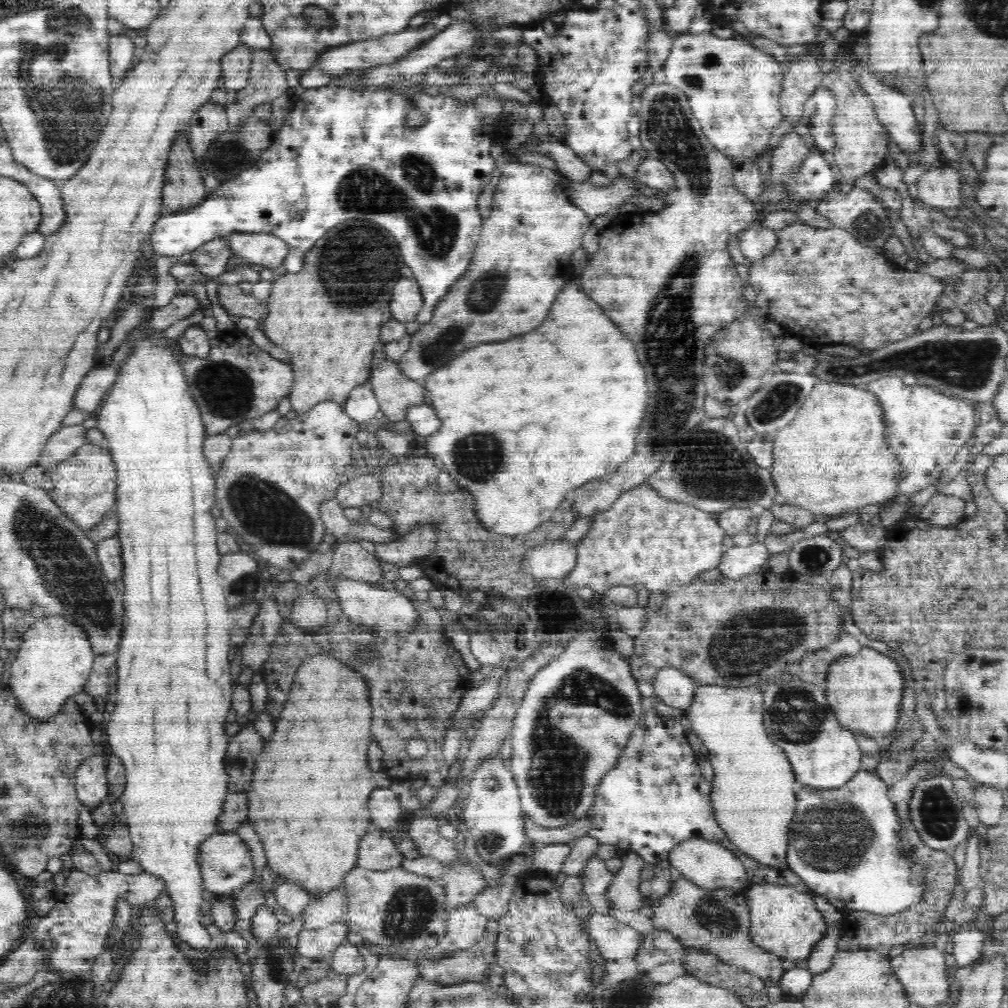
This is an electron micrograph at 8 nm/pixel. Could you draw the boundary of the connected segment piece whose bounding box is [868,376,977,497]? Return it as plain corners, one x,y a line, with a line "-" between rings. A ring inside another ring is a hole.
899,376
880,378
876,382
868,384
868,390
880,398
880,406
884,406
884,418
888,418
888,442
892,442
892,450
896,450
895,458
904,462
904,474
900,475
900,493
904,496
912,496
924,488
928,488
932,482
938,480
938,476
954,462
958,450
972,438
977,424
977,408
973,402
949,397
932,387
906,386

